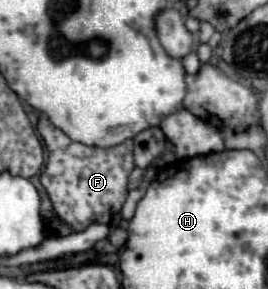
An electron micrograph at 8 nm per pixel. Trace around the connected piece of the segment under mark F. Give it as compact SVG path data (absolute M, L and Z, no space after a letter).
M47 116L39 118L37 130L49 150L41 184L47 190L55 212L77 232L83 232L91 224L109 224L127 198L127 176L135 168L133 140L125 140L113 148L85 146L73 142L65 132L55 128Z

